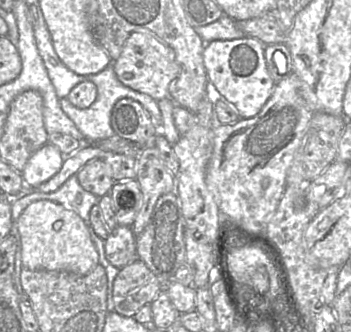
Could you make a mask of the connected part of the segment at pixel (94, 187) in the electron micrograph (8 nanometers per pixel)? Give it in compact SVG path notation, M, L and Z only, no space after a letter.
M94 159L89 161L84 165L75 175L80 183L80 185L88 192L98 196L103 197L108 194L113 185L117 182L112 177L111 168L101 159Z

